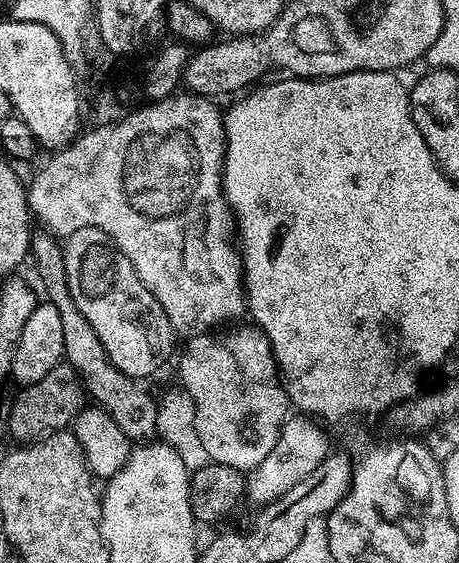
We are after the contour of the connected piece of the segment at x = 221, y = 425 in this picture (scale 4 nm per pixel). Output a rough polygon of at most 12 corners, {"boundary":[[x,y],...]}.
{"boundary":[[262,331],[191,336],[181,384],[211,462],[266,461],[290,396]]}

